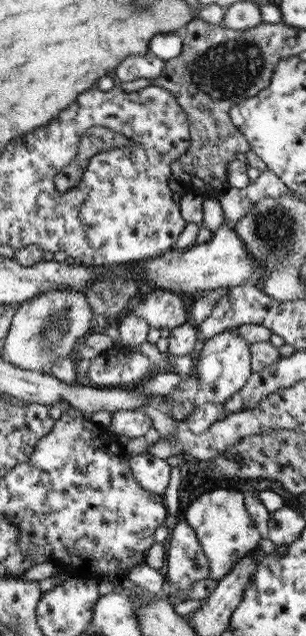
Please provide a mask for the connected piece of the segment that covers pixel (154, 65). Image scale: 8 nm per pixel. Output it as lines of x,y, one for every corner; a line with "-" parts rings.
149,51
145,55
127,55
121,65
117,65
112,76
118,83
135,81
135,79
155,79
160,77
167,61

